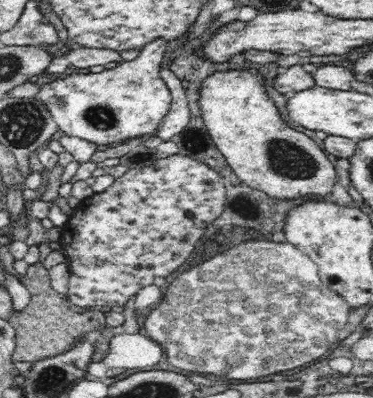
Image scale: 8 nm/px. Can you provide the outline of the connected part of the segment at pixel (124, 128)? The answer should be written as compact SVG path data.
M153 39L132 61L123 61L116 68L100 73L74 73L64 79L45 83L36 98L42 101L53 121L65 135L80 137L99 147L126 142L131 138L146 138L155 134L171 107L171 93L159 76L167 41Z

